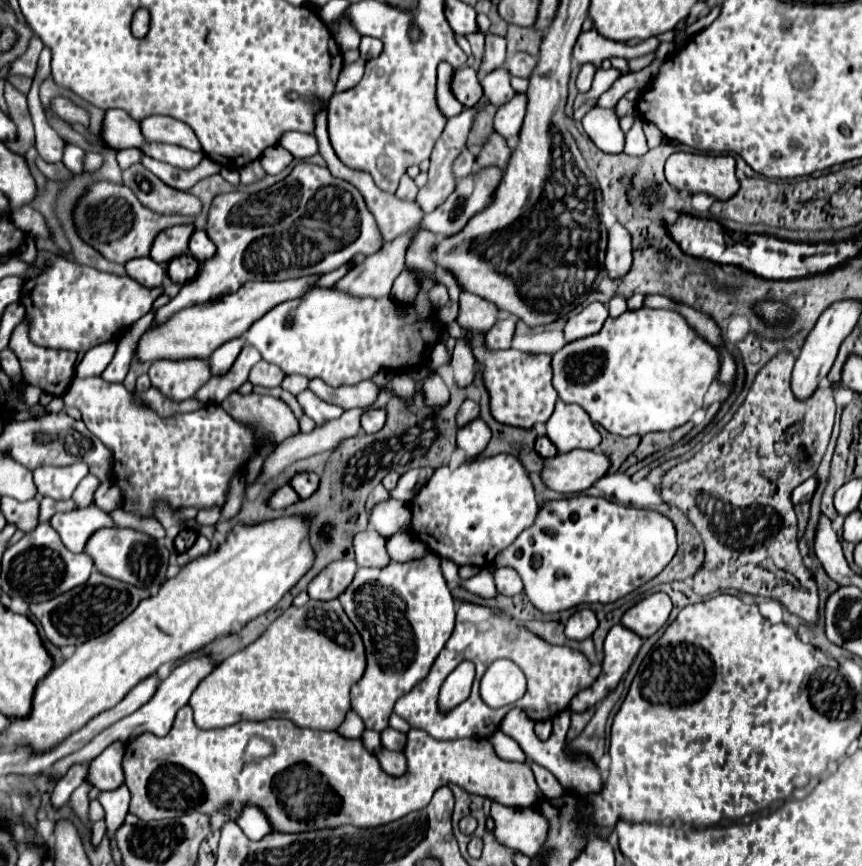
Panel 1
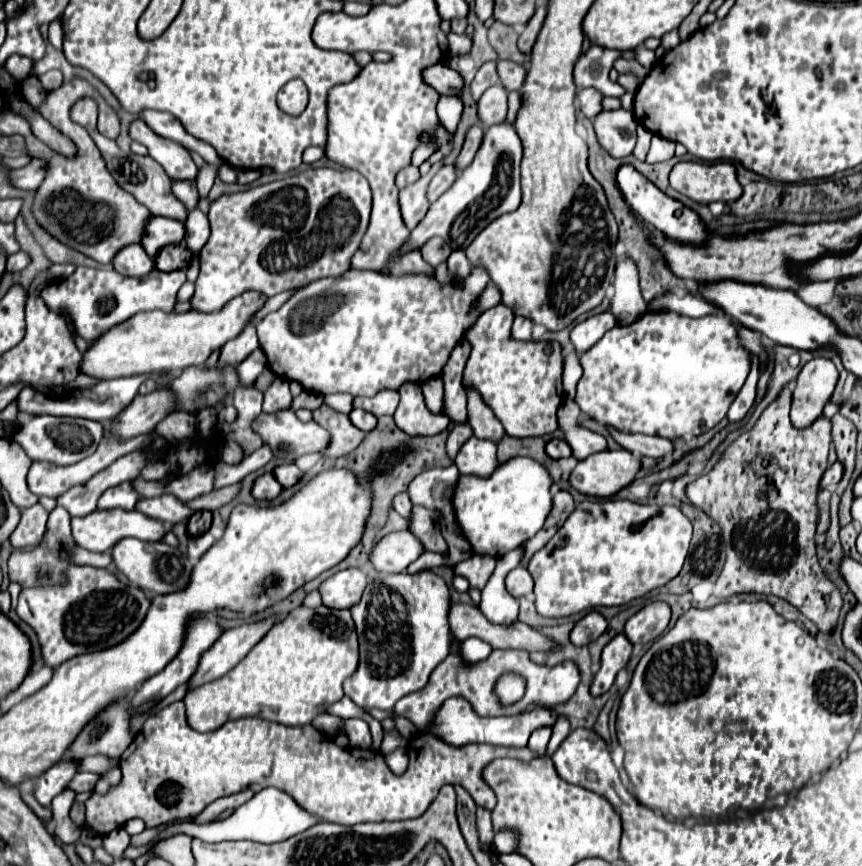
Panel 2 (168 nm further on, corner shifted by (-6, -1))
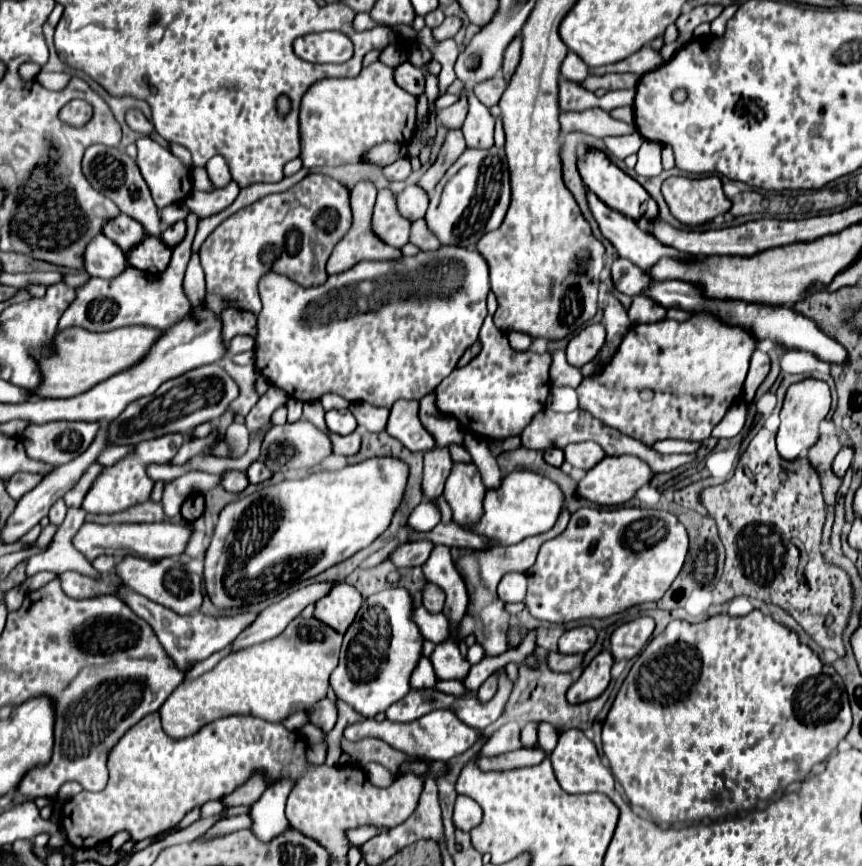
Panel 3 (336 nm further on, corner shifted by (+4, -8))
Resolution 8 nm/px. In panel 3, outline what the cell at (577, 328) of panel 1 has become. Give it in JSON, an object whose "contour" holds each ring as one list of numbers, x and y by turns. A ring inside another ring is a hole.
{"contour":[[594,323,582,329,578,335,570,339,566,347,568,363,574,367,584,367,586,363,590,363,602,349,604,337,606,337,606,329,602,323]]}

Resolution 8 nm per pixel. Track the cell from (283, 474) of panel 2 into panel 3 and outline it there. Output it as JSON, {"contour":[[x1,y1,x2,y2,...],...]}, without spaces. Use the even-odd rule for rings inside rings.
{"contour":[[254,461,254,463,246,469,246,475,248,475,248,481,250,481,250,483,262,483,262,481,270,479,268,467,266,467,264,463,260,463,260,461]]}

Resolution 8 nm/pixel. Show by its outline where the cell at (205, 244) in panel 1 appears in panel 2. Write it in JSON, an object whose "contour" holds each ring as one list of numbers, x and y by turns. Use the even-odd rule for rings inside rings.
{"contour":[[196,208,188,214,188,220,186,220,186,238,184,238,186,248,190,248,192,254,198,254,208,238,210,238,208,218,202,210]]}

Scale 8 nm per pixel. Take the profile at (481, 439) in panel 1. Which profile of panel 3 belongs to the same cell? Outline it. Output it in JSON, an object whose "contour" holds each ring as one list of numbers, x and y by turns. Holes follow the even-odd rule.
{"contour":[[454,463,454,469,444,487,444,499,452,509,452,521,470,527,482,517,484,483,474,463]]}

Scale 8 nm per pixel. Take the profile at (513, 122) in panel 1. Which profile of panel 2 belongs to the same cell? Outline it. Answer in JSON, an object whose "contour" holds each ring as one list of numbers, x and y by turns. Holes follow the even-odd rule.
{"contour":[[508,122,494,124,486,130,474,162,468,168,464,168,458,180,452,184,452,188,430,206,426,218,410,232,404,246,400,246,392,254,392,260,422,248,422,244,426,244,426,240,430,240,432,236,440,236,446,242,450,242,452,250,466,250,468,244,476,238,476,234,490,224,490,220,506,212,514,212,520,206,522,142,516,134,518,132,514,132,514,124]]}

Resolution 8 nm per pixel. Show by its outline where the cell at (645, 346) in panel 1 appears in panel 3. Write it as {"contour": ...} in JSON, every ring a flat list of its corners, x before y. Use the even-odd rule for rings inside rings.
{"contour":[[704,311,704,315,692,315,682,323,664,319,650,325,634,325,608,367,600,375,586,377,576,389,580,409,646,445,670,437,704,441,726,411,740,399,756,345,758,339,750,331,744,331,744,327,732,327,730,323,720,323,720,319,716,319,716,315,708,315,708,311]]}

